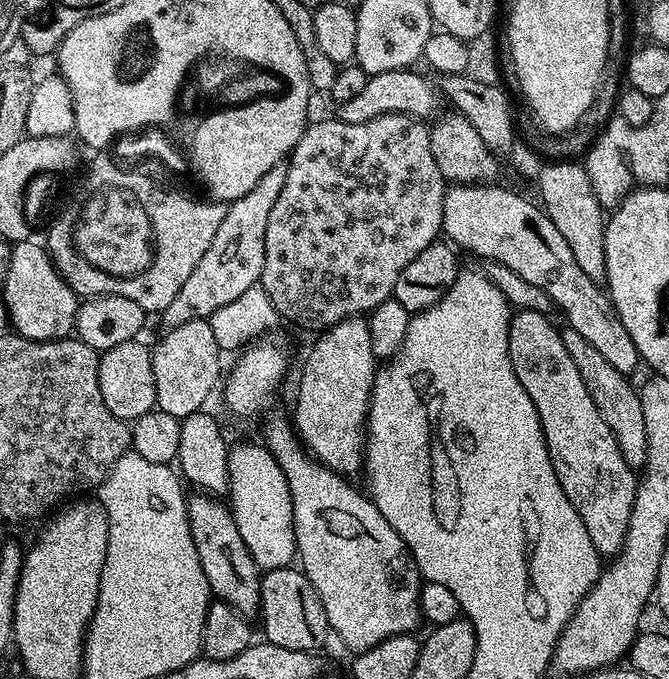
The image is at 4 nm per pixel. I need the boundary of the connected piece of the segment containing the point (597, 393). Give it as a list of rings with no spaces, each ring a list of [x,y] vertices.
[[[565,327],[562,335],[566,354],[574,358],[574,366],[578,366],[578,374],[582,374],[582,382],[586,382],[590,398],[594,398],[594,406],[598,406],[598,414],[602,414],[602,422],[610,426],[610,434],[614,434],[614,442],[618,442],[622,458],[626,458],[626,462],[634,470],[643,469],[646,463],[646,422],[642,415],[642,402],[637,385],[632,385],[632,380],[616,370],[597,347],[582,338],[582,334]]]

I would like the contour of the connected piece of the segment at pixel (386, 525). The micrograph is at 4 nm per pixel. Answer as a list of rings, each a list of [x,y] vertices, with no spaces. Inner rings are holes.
[[[272,416],[264,424],[264,440],[263,447],[268,449],[273,458],[278,462],[278,466],[282,470],[282,474],[288,483],[288,502],[292,505],[292,533],[296,539],[296,554],[298,557],[298,568],[304,572],[311,586],[317,591],[318,598],[321,599],[322,606],[325,607],[326,618],[328,619],[328,627],[336,636],[349,648],[352,654],[365,652],[374,646],[378,646],[386,638],[391,636],[407,636],[415,633],[416,627],[422,624],[420,614],[420,585],[422,577],[416,563],[412,561],[412,555],[408,553],[406,542],[402,542],[402,538],[394,530],[394,526],[390,526],[390,522],[386,522],[386,518],[382,518],[382,510],[378,510],[378,506],[374,506],[371,496],[360,492],[352,485],[351,479],[345,478],[339,472],[332,472],[326,465],[321,464],[307,448],[300,442],[300,437],[296,435],[296,430],[291,419],[288,420],[284,416]]]

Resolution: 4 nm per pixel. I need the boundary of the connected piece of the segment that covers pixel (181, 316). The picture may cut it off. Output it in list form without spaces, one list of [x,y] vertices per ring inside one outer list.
[[[287,163],[275,164],[266,170],[266,174],[262,174],[258,186],[254,186],[250,194],[228,204],[226,218],[222,218],[222,226],[218,226],[218,231],[214,233],[214,242],[210,242],[198,266],[194,266],[190,278],[186,278],[182,290],[178,290],[174,302],[170,302],[162,313],[162,320],[168,328],[182,326],[182,322],[191,320],[208,320],[222,310],[222,306],[234,302],[234,298],[259,285],[262,266],[266,262],[266,222],[286,182],[287,169]]]

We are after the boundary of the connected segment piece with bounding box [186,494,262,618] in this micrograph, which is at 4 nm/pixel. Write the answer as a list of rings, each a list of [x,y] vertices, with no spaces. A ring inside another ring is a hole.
[[[204,494],[196,495],[200,496],[189,495],[186,500],[188,525],[194,550],[198,550],[198,558],[202,562],[202,574],[206,574],[208,589],[215,599],[230,606],[245,618],[252,618],[252,615],[256,616],[261,611],[262,569],[254,562],[250,550],[246,550],[246,542],[242,534],[238,534],[231,507],[224,505],[223,508],[219,499],[209,498]]]

